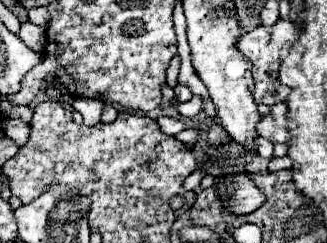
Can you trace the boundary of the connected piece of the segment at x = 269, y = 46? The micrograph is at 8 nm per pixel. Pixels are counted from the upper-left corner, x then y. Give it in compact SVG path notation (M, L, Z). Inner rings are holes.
M281 19L279 23L271 25L271 27L257 27L249 33L245 33L239 43L237 43L237 49L251 61L253 65L253 81L255 81L255 89L253 89L253 99L255 103L265 103L265 105L271 105L271 103L279 103L279 101L285 101L287 95L289 95L289 87L281 85L279 83L279 65L281 65L281 47L285 43L293 43L295 39L299 39L299 31L295 27L293 21L287 21L287 19Z

